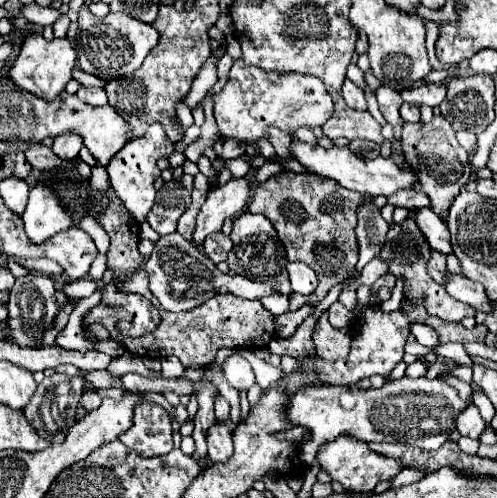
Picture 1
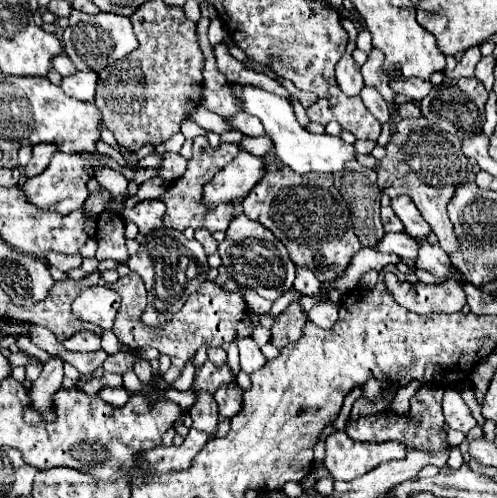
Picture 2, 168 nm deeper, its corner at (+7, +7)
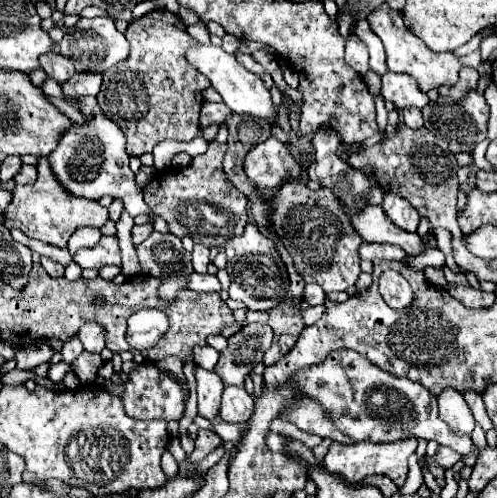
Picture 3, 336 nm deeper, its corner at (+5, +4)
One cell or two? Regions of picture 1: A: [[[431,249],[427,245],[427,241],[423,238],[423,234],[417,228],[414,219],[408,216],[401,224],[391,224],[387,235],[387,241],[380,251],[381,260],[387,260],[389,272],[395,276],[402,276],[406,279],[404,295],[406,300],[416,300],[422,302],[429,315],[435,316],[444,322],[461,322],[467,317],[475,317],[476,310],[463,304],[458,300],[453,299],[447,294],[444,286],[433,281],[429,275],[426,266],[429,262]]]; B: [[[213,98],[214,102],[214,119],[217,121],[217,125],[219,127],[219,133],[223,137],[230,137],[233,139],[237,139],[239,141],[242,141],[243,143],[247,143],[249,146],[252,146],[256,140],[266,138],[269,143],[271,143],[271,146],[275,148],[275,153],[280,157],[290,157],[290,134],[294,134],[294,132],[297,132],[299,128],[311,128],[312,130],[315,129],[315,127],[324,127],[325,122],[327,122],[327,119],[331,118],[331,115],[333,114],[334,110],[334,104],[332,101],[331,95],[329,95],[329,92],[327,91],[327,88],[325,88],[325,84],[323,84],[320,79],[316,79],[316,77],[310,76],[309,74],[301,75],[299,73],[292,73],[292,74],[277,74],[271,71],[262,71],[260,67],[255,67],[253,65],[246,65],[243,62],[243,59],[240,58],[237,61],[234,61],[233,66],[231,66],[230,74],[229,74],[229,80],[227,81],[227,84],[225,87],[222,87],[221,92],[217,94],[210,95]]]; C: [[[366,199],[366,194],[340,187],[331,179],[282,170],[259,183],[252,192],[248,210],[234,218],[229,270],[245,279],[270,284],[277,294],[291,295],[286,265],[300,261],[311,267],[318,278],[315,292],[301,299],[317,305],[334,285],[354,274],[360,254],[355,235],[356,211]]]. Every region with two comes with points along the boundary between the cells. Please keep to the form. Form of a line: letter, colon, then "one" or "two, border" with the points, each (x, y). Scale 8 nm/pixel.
A: one
B: two, border (289, 134), (274, 125), (270, 125), (266, 129), (265, 137)
C: two, border (248, 210), (261, 213), (272, 224), (276, 235), (284, 246), (288, 261)

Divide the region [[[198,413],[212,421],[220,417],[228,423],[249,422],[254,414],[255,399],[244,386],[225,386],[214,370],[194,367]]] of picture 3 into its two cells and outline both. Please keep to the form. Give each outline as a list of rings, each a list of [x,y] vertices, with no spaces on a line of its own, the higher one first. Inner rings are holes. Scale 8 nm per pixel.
[[[199,365],[194,367],[196,378],[196,392],[198,413],[205,419],[212,421],[218,417],[219,404],[225,385],[214,370],[207,371]]]
[[[225,386],[219,404],[218,417],[228,423],[249,422],[254,414],[255,399],[244,386]]]

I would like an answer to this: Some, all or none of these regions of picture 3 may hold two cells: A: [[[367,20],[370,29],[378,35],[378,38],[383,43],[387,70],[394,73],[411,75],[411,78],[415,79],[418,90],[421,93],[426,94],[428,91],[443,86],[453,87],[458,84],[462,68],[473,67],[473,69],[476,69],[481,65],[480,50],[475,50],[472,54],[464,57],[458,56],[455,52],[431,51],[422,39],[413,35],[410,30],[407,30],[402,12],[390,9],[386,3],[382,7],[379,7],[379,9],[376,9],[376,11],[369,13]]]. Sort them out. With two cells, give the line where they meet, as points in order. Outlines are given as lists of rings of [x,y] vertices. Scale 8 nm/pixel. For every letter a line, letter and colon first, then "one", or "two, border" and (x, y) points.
A: one

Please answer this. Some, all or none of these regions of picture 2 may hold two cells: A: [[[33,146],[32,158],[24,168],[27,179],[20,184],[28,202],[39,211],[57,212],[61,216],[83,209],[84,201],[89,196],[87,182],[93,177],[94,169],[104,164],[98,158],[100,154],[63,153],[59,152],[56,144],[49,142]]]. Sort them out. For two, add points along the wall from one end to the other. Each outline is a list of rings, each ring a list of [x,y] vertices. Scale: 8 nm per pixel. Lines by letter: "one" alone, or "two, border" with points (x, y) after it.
A: two, border (58, 152), (42, 171), (27, 177)

